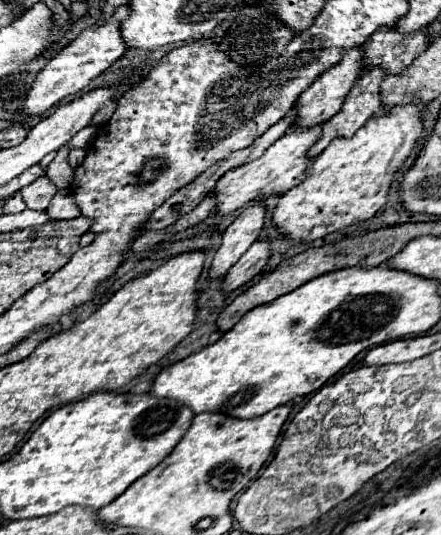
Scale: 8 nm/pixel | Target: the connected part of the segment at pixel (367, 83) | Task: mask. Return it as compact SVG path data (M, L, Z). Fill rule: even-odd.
M378 67L362 73L358 83L348 93L348 97L342 105L342 111L338 115L334 115L328 123L324 123L322 137L312 145L312 151L308 151L308 155L312 155L312 159L318 157L330 145L332 139L352 137L366 123L368 117L374 117L382 109L380 83L384 77L386 77L384 71Z

